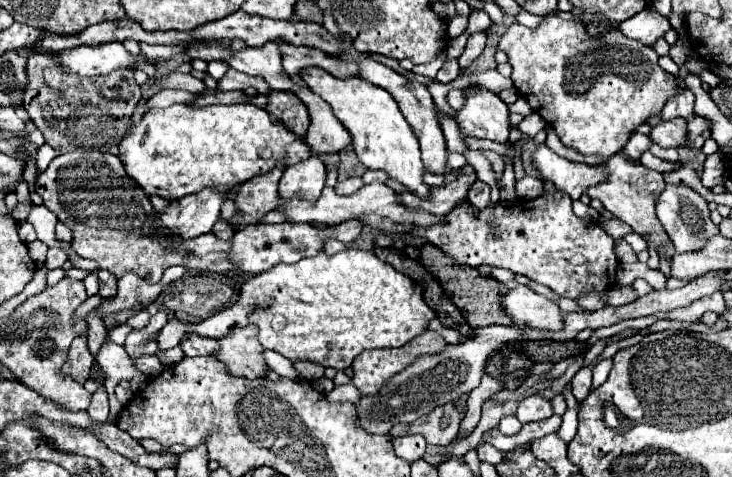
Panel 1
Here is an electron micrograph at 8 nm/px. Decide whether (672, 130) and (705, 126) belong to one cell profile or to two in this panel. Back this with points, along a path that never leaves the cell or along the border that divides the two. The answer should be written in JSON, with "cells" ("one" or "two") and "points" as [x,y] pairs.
{"cells":"two","points":[[688,118],[688,146]]}

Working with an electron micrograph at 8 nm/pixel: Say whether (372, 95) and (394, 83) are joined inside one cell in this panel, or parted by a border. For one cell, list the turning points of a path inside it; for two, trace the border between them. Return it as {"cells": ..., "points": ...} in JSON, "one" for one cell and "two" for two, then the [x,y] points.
{"cells":"two","points":[[359,76],[391,94],[391,97],[397,102],[403,117],[405,117],[415,134]]}

